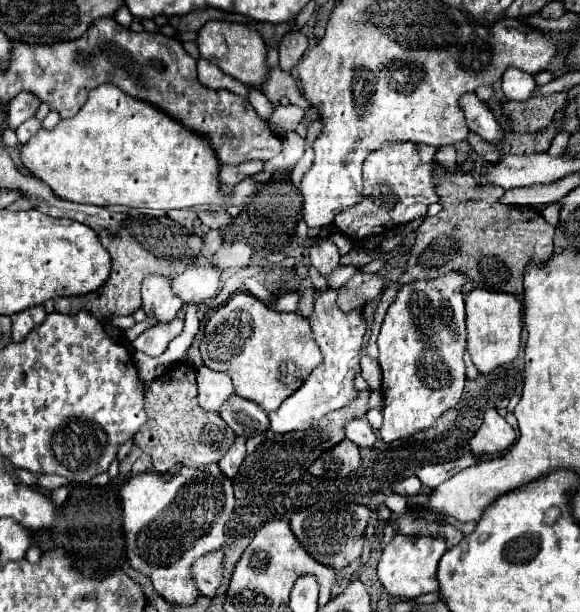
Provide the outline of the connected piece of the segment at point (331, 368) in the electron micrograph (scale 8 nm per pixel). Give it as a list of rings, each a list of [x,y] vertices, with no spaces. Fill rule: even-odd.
[[[316,290],[314,292],[314,310],[306,316],[312,328],[312,336],[324,354],[322,366],[314,368],[306,382],[288,396],[276,412],[270,412],[270,428],[276,434],[304,430],[318,422],[328,412],[340,410],[348,406],[356,396],[358,390],[354,388],[354,378],[360,372],[360,358],[362,358],[362,344],[366,334],[366,320],[362,308],[354,308],[350,312],[342,312],[338,306],[338,290]]]

